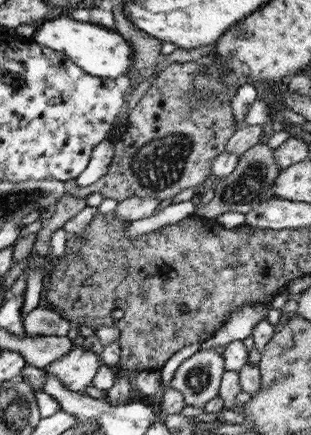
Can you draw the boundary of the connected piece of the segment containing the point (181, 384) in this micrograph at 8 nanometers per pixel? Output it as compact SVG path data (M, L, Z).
M199 351L178 367L171 387L181 392L188 406L203 407L219 395L224 373L225 362L220 353Z

